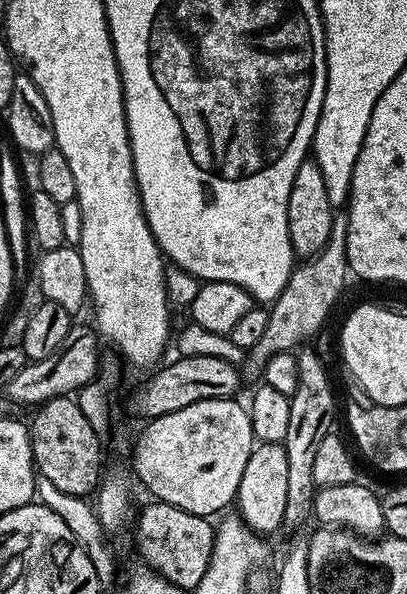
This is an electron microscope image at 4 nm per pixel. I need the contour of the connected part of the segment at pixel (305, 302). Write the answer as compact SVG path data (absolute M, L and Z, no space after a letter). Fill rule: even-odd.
M336 214L329 241L316 255L302 260L292 270L285 289L275 298L269 307L269 326L261 341L253 345L246 356L247 363L253 370L262 372L276 355L286 351L294 352L302 348L306 339L311 339L323 327L323 322L331 315L343 286L349 280L347 266L347 217L346 214Z

